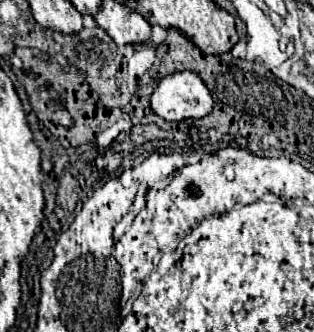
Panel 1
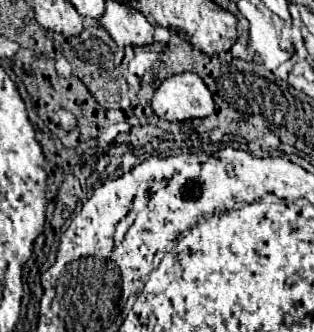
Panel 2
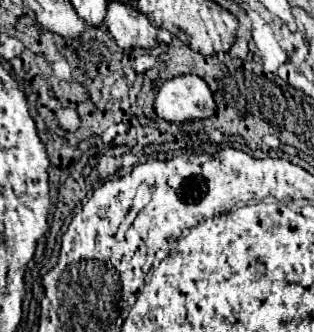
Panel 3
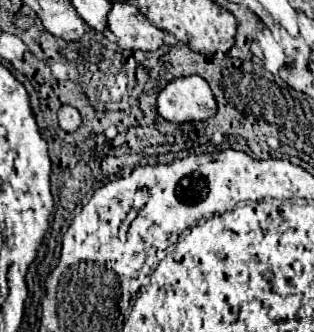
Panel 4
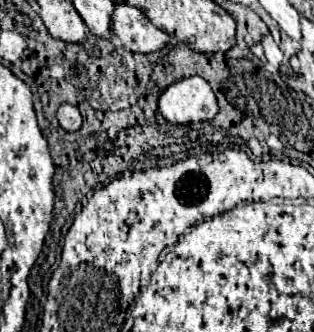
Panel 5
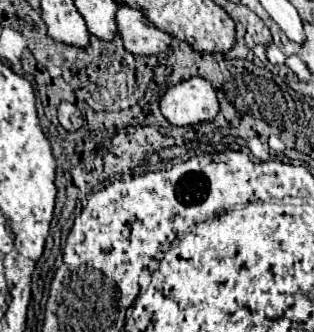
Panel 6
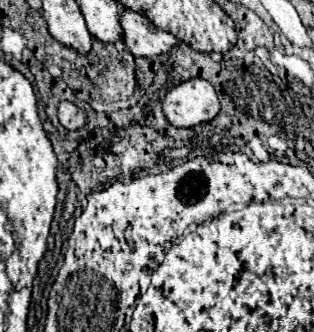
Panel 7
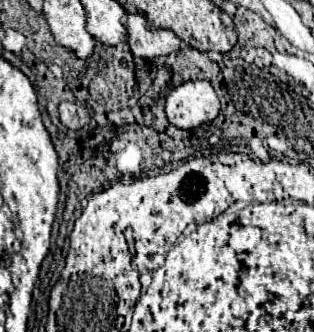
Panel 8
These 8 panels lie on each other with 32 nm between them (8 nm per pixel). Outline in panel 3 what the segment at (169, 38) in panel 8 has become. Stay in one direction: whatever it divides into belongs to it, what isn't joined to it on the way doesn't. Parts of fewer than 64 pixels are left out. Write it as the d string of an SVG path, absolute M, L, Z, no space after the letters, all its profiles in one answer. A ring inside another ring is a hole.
M108 2L104 26L120 48L156 46L156 28L148 22L148 18L142 12L138 12L132 6L124 6L120 2Z

